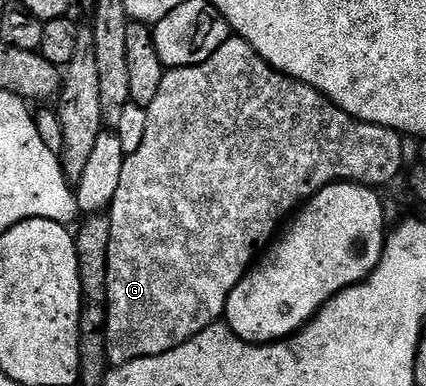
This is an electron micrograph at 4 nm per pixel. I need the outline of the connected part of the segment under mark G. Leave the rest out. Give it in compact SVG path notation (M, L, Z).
M231 37L227 40L226 43L223 44L223 46L205 63L200 63L194 67L175 67L166 70L165 76L163 77L163 85L159 87L159 94L155 97L155 101L151 101L151 105L147 110L149 112L149 116L147 117L147 137L143 139L143 145L139 147L134 155L125 156L123 173L121 174L119 181L119 193L113 198L113 205L107 213L109 224L111 225L111 245L109 246L109 264L107 265L109 316L107 317L107 325L105 326L105 332L107 333L107 345L105 348L107 349L109 362L113 367L121 367L125 363L131 363L136 359L142 359L143 357L159 357L163 353L167 353L171 349L183 345L188 339L194 339L199 333L203 333L203 329L207 329L211 324L218 322L225 314L225 306L231 297L231 293L235 289L235 285L239 285L239 281L246 273L248 273L249 268L258 262L262 252L274 242L275 236L282 230L286 220L288 220L298 208L308 203L314 195L319 194L325 187L330 187L332 183L362 183L364 187L381 189L381 186L383 186L384 183L391 182L392 179L400 173L401 166L405 163L404 141L406 142L406 140L403 138L402 132L392 131L389 127L380 127L374 123L360 123L358 119L352 119L346 111L336 107L326 95L319 93L315 88L311 85L307 85L303 81L292 79L289 75L277 71L267 61L263 61L263 57L259 57L259 53L255 53L255 49L251 49L251 45L247 41L243 41L236 37Z

